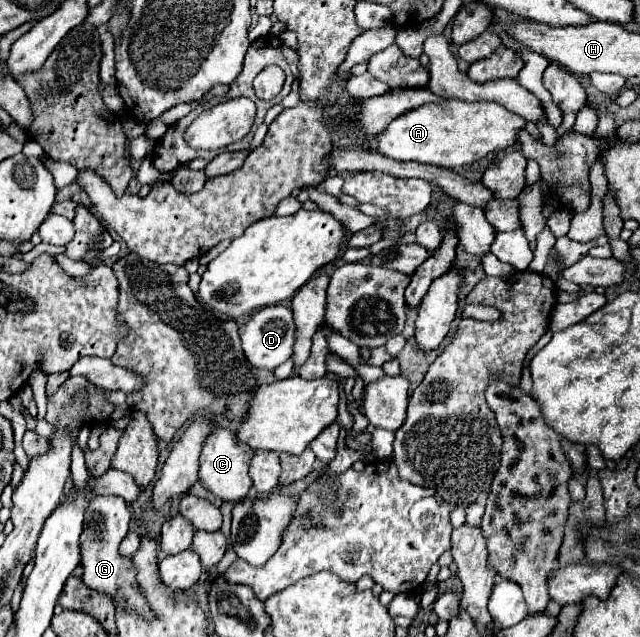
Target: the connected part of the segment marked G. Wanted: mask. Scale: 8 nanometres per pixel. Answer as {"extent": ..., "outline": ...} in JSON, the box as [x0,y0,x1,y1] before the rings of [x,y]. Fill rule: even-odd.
{"extent":[80,495,154,621],"outline":[[[96,495],[90,499],[88,509],[84,513],[84,525],[80,535],[80,565],[84,567],[82,581],[88,589],[112,597],[114,607],[122,607],[128,613],[138,613],[146,621],[154,621],[154,611],[146,603],[144,595],[138,591],[136,569],[130,557],[122,557],[118,553],[122,539],[128,535],[128,523],[130,523],[130,511],[126,501],[122,501],[122,497]]]}

